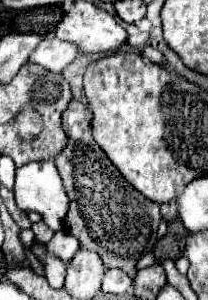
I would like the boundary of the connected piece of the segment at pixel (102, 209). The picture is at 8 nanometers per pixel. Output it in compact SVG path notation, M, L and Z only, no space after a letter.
M71 100L69 106L61 114L63 118L63 130L67 132L67 146L61 150L61 154L55 156L55 166L63 178L65 192L69 196L69 210L65 214L63 226L69 234L79 238L79 244L83 250L97 252L105 264L105 268L119 268L127 272L131 278L135 276L135 262L145 254L147 246L155 244L157 240L157 226L161 222L159 216L159 204L145 198L141 192L137 192L123 176L121 172L111 164L111 160L105 156L105 152L97 146L91 134L91 114L87 114L87 106Z

